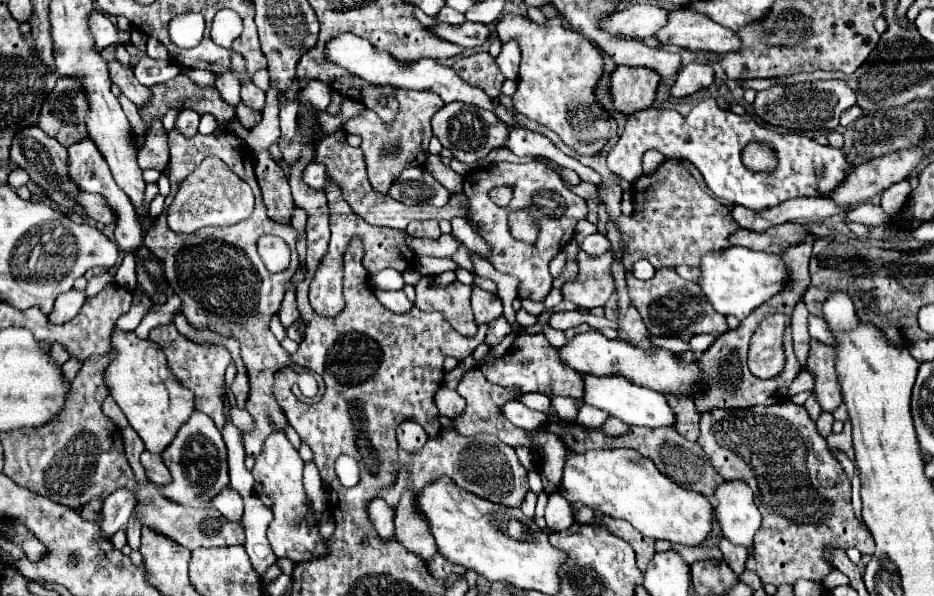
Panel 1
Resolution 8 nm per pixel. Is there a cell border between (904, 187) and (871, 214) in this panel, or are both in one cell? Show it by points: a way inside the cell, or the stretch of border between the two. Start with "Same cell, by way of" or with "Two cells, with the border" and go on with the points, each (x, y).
Two cells, with the border (877, 202), (880, 204), (883, 211), (893, 219)

